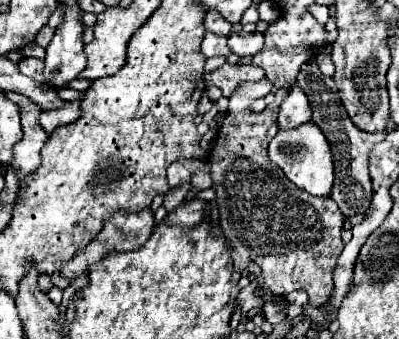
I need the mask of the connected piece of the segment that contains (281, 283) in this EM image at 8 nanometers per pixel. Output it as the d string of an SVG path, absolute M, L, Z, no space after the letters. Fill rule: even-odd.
M223 63L219 69L205 73L203 77L207 87L215 85L223 91L223 95L233 93L209 161L221 229L233 245L233 263L237 269L247 269L251 261L261 267L263 285L255 295L273 293L277 297L285 297L293 289L305 289L309 293L309 303L325 303L333 291L333 267L337 255L343 251L343 215L333 199L317 199L315 195L293 187L279 167L269 161L267 145L279 131L277 113L283 95L265 111L251 113L249 103L265 97L273 87L261 77L263 69L255 65L229 63Z

